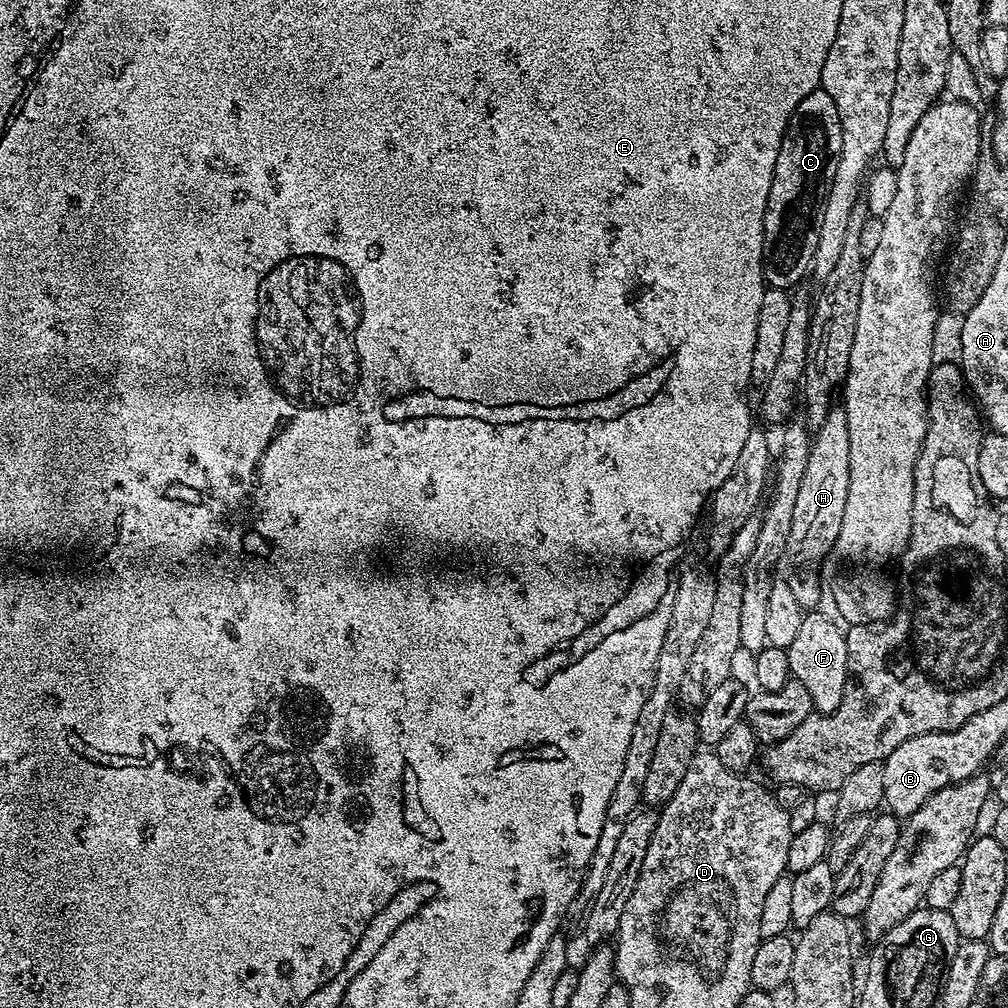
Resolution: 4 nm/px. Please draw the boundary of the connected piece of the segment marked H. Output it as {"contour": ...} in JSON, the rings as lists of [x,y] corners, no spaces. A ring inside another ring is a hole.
{"contour":[[[833,406],[826,414],[826,422],[815,429],[810,454],[806,462],[806,474],[798,489],[794,505],[794,519],[790,526],[790,538],[786,538],[786,550],[778,565],[779,579],[790,586],[798,606],[806,610],[817,607],[820,600],[820,567],[832,554],[838,530],[842,530],[842,514],[846,514],[846,498],[850,490],[850,430],[843,406]]]}

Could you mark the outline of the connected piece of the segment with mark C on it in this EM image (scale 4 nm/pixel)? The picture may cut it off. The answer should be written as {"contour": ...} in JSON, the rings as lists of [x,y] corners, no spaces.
{"contour":[[[818,87],[810,94],[806,94],[806,98],[802,98],[802,102],[798,102],[798,106],[788,123],[788,129],[784,132],[782,146],[778,150],[778,162],[774,166],[774,178],[770,182],[770,194],[768,195],[768,205],[764,215],[764,283],[767,287],[792,290],[792,287],[804,275],[809,275],[812,259],[814,258],[814,250],[818,250],[818,230],[822,230],[822,214],[826,210],[826,194],[830,194],[830,182],[834,182],[834,174],[838,171],[838,158],[841,154],[842,122],[838,118],[838,106],[834,106],[834,98],[830,98],[830,94],[826,94],[824,88]]]}

